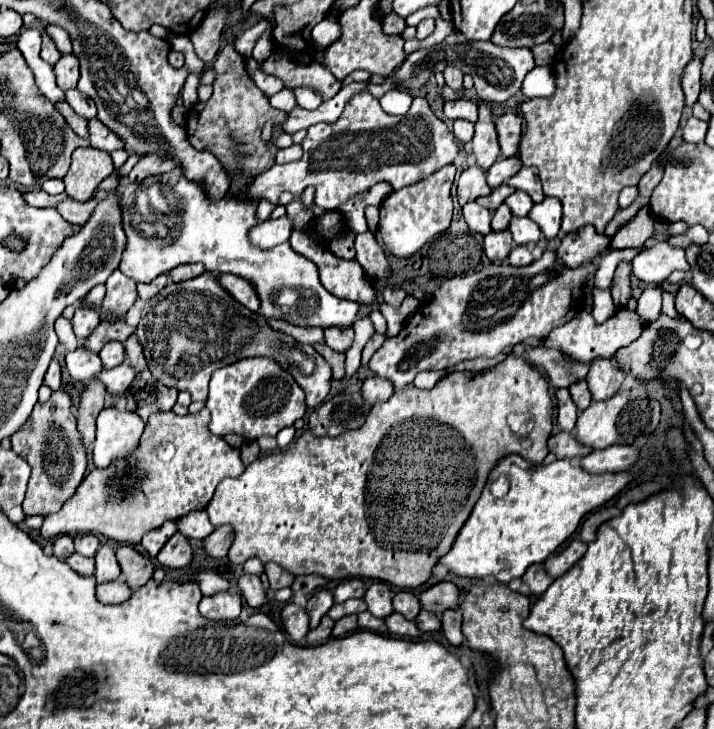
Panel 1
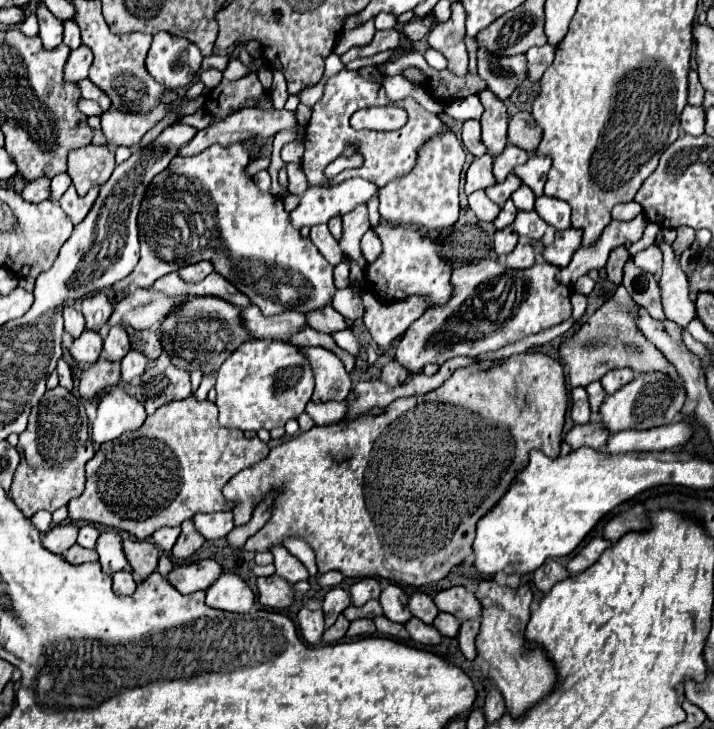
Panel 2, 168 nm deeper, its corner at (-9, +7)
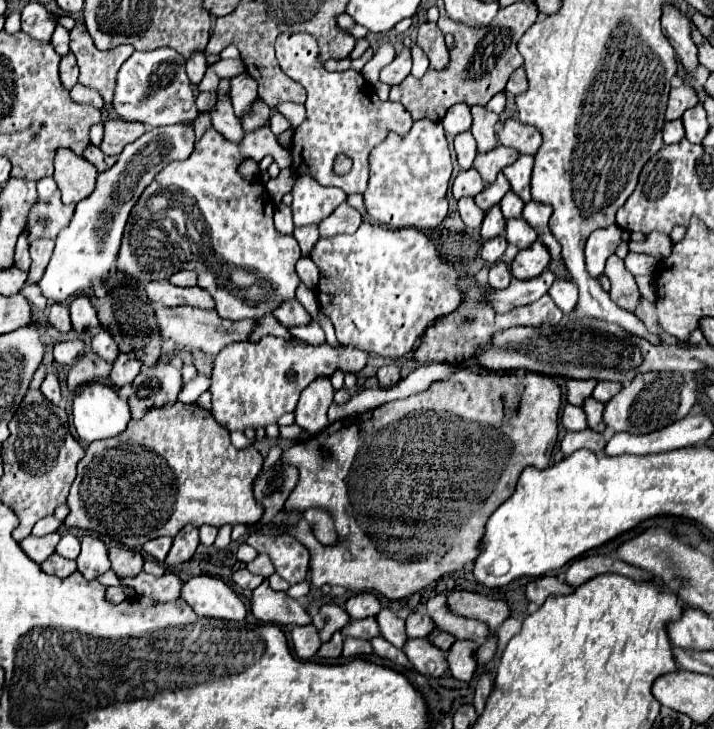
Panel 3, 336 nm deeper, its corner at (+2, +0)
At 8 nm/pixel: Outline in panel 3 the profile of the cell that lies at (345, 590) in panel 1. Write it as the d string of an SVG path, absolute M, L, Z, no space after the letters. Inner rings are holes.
M359 593L359 595L353 595L347 599L347 605L345 605L349 617L353 619L365 619L369 615L377 615L379 609L381 609L381 603L379 599L373 595L373 593Z

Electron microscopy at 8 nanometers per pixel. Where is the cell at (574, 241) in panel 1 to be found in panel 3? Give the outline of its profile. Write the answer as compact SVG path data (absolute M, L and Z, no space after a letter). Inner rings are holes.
M535 241L527 249L519 251L515 261L511 263L511 273L517 279L533 279L541 275L549 267L549 263L551 263L549 249L541 241Z

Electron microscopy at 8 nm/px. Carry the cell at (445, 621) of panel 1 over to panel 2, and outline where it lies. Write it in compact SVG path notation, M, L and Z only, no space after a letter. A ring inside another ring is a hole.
M480 618L466 620L460 626L458 644L460 644L460 650L462 650L466 660L474 660L476 658L476 636L478 636L478 630L480 630Z

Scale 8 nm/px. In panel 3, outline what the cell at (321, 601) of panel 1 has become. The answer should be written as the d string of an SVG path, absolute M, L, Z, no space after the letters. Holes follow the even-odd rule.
M323 605L319 613L313 617L313 625L317 627L321 641L329 641L335 631L347 625L347 621L349 621L349 615L339 605Z

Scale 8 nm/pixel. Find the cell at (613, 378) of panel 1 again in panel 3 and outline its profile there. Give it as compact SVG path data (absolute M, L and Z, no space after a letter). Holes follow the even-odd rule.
M599 381L597 387L595 387L595 391L593 391L593 397L599 399L601 403L607 403L619 391L621 391L621 383L615 383L615 381Z

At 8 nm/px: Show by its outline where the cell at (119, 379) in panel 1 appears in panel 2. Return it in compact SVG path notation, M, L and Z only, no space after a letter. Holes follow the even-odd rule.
M130 350L124 358L122 358L122 380L124 382L132 382L134 378L142 376L144 368L146 368L148 358L138 352L138 350Z

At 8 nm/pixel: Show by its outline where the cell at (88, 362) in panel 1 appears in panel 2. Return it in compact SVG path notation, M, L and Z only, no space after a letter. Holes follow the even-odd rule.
M84 330L82 336L76 338L70 348L72 358L82 366L94 364L98 360L100 352L102 352L102 336L92 330Z

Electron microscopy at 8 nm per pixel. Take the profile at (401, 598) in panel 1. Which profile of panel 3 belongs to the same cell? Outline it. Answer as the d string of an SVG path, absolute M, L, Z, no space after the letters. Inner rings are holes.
M413 611L407 617L407 635L409 637L427 637L435 627L433 619L421 611Z

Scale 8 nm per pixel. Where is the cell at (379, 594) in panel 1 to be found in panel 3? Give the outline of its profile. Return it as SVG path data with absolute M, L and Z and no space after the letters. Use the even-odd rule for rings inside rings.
M383 607L377 615L377 623L381 629L381 635L393 643L395 647L403 647L403 643L407 641L407 633L405 633L405 621L399 619L389 607Z

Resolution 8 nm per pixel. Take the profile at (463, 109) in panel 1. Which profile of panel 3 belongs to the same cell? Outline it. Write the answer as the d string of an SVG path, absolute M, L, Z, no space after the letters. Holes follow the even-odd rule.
M463 103L453 105L447 111L447 115L443 117L441 123L443 123L445 131L449 135L453 135L453 137L459 135L459 133L463 133L463 131L467 131L471 127L471 109L469 109L469 105L463 105Z

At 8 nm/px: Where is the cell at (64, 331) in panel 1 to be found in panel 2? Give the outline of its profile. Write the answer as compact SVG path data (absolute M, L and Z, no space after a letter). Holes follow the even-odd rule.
M74 306L64 308L64 330L70 332L74 338L78 338L84 332L84 316L78 308Z

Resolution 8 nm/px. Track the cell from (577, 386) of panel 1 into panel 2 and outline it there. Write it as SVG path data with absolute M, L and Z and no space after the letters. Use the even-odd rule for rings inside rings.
M592 382L592 384L586 386L586 392L588 392L588 396L590 396L590 408L592 408L592 412L598 414L598 412L600 412L600 406L602 406L602 402L604 402L604 396L606 396L602 384L600 384L600 382Z

